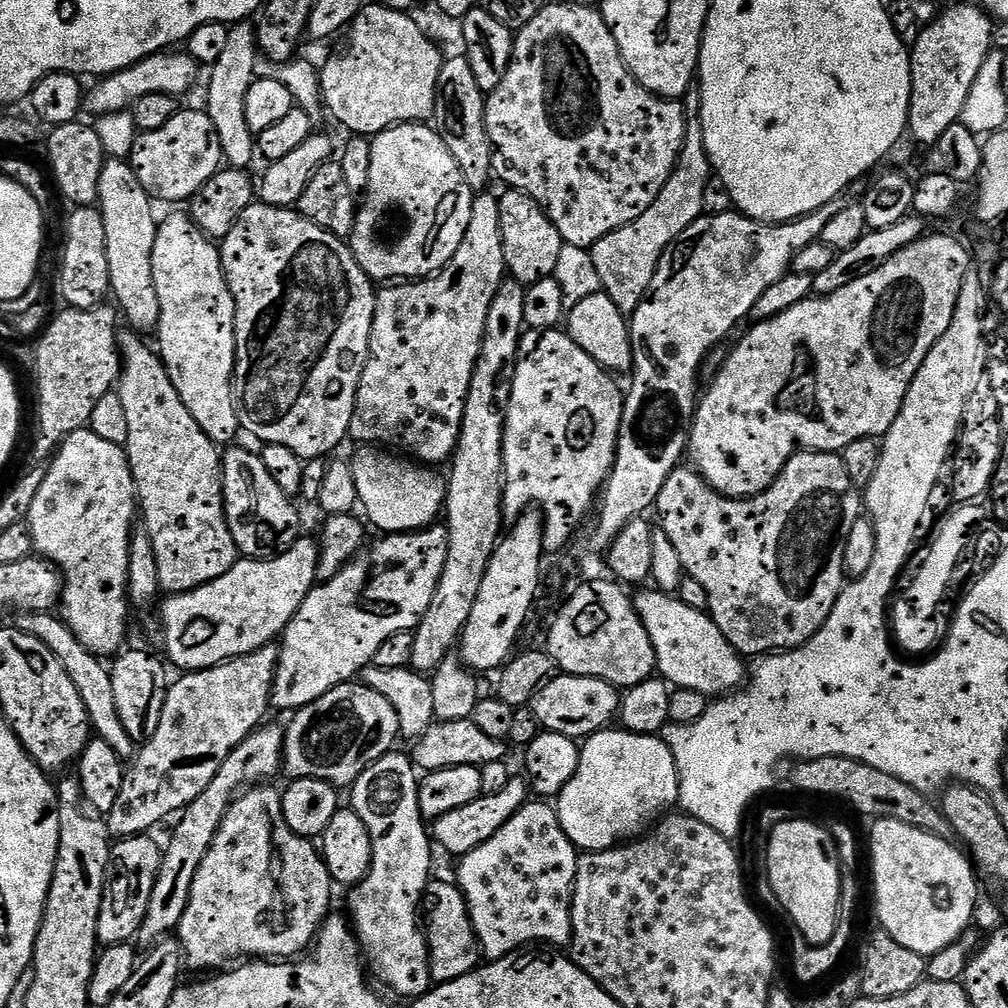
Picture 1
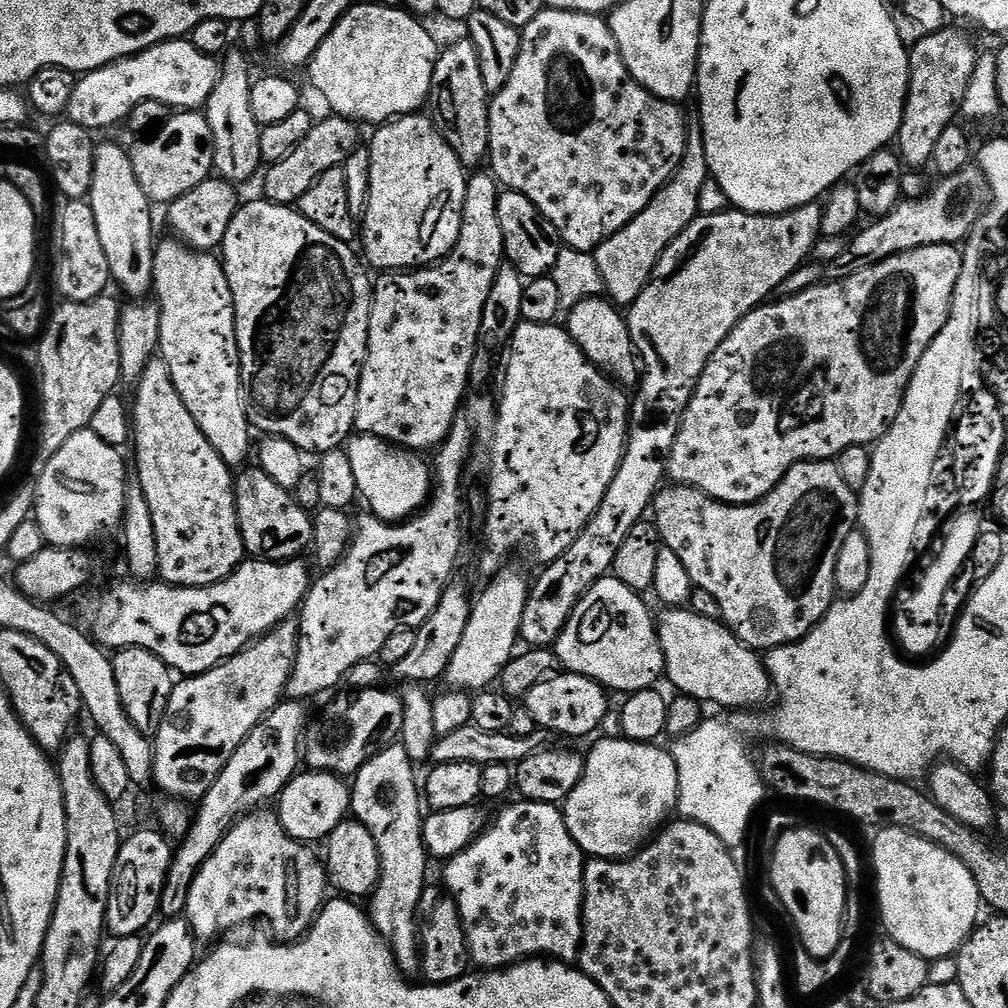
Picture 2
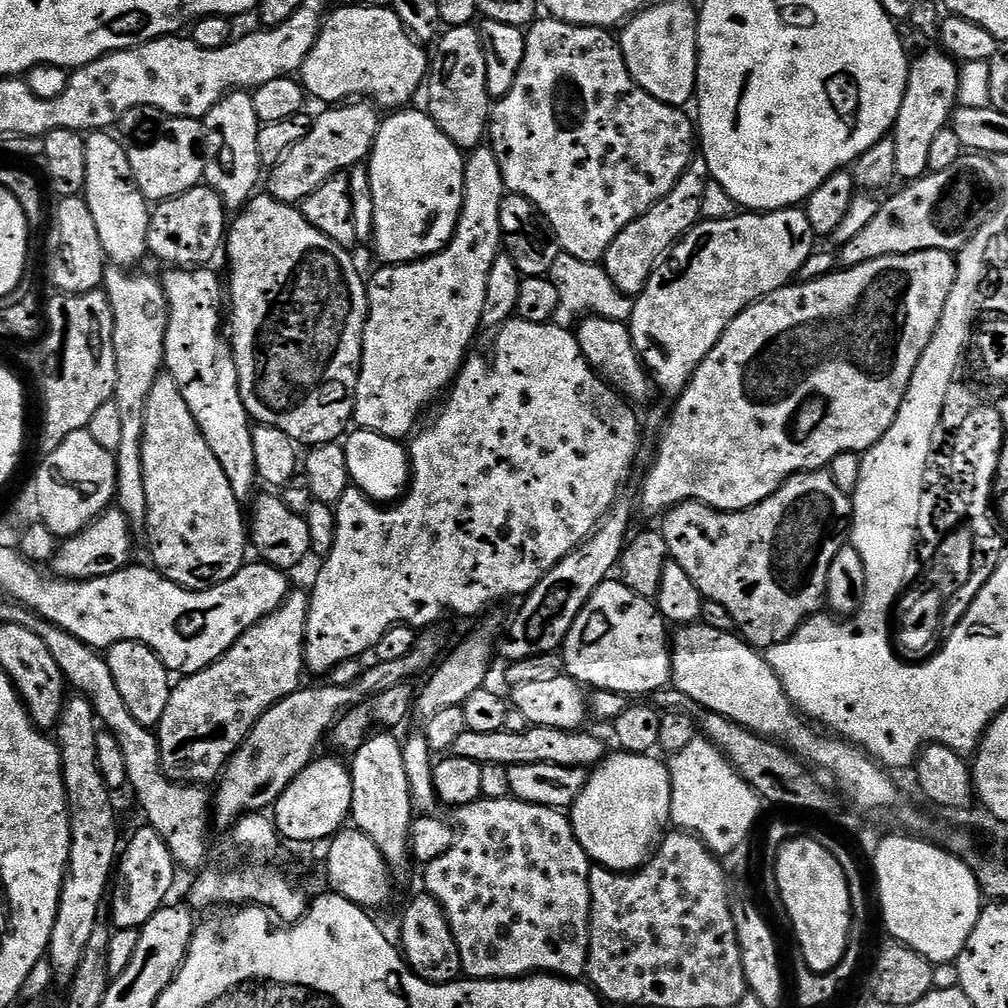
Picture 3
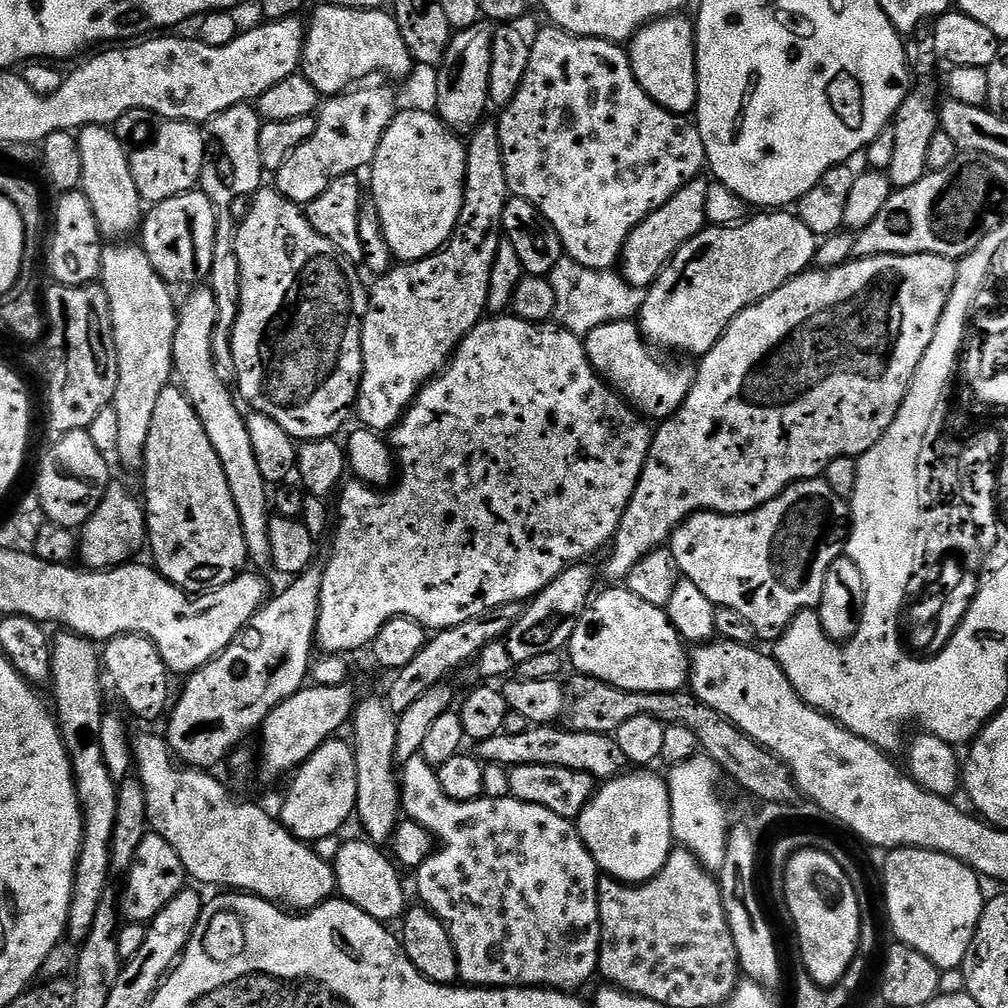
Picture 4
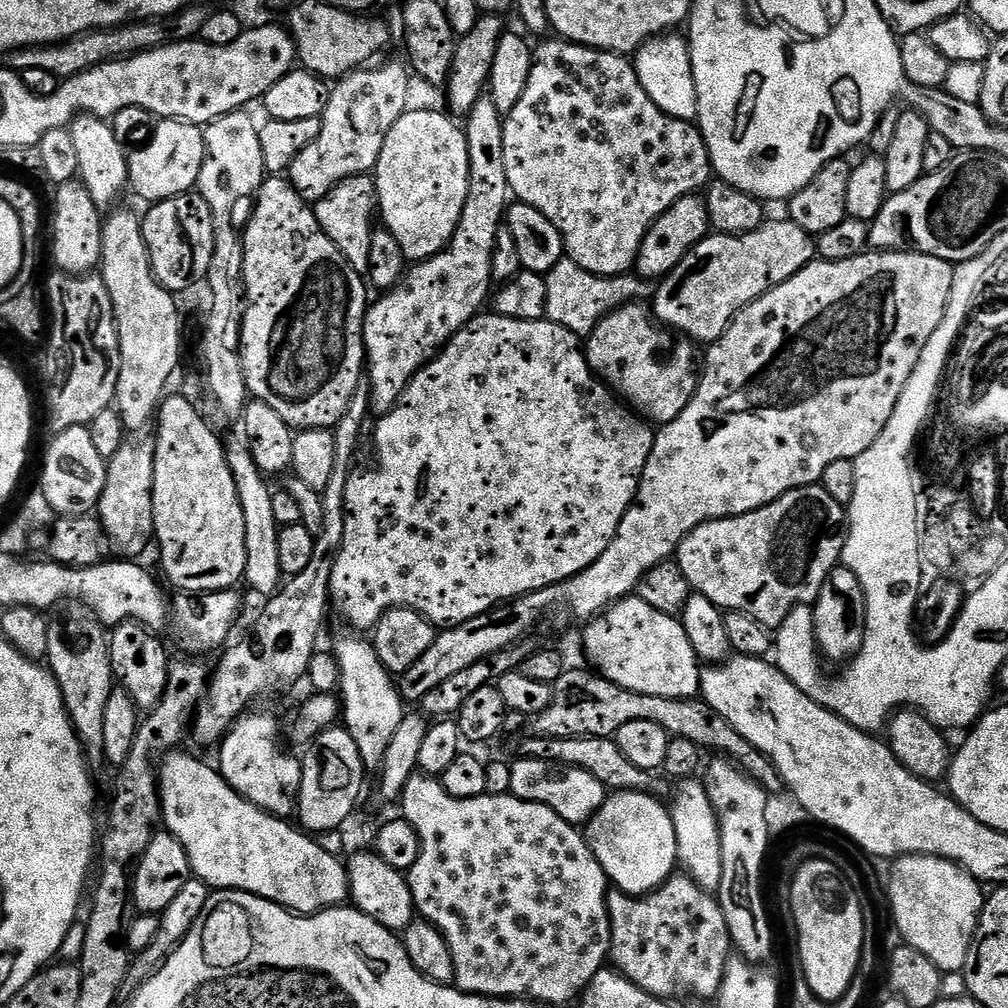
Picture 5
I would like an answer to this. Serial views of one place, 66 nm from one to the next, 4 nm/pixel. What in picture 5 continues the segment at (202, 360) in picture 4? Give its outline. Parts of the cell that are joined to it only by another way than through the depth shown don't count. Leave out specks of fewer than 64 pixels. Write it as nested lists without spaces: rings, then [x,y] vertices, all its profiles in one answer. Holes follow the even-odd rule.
[[[229,447],[227,453],[230,474],[234,474],[234,486],[238,490],[238,502],[242,506],[242,519],[246,522],[246,570],[243,583],[249,584],[258,595],[268,598],[282,584],[282,573],[278,562],[278,538],[281,525],[274,522],[274,510],[270,503],[273,489],[268,488],[269,481],[264,473],[258,470],[247,447]]]

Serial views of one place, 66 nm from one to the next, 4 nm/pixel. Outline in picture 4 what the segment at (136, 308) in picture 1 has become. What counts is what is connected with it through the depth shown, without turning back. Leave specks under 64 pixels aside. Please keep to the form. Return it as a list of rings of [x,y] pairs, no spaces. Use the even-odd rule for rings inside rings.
[[[91,124],[78,132],[78,151],[82,154],[82,191],[98,218],[101,237],[112,242],[120,242],[141,227],[146,208],[134,186],[132,161],[129,149],[118,142],[115,131],[103,124]]]

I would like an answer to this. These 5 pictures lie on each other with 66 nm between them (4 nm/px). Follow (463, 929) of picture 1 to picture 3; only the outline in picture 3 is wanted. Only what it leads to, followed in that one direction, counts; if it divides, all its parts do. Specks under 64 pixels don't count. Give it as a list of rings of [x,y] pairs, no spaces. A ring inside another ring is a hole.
[[[419,894],[404,908],[400,916],[399,947],[412,973],[428,984],[452,984],[461,979],[462,962],[450,922],[442,906],[433,896]]]

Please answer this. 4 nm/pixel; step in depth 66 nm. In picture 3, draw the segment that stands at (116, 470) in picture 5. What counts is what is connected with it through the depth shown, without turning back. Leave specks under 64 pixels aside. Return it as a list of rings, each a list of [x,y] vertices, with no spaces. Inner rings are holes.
[[[110,506],[78,535],[69,536],[63,541],[52,559],[51,575],[61,580],[93,580],[127,568],[131,561],[128,559],[132,556],[132,535],[134,529],[126,514],[118,506]]]

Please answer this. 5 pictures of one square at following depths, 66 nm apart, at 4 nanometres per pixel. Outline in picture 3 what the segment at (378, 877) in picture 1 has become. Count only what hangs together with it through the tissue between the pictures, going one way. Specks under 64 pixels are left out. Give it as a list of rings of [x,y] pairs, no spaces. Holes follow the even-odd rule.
[[[377,734],[369,735],[368,739],[364,741],[357,752],[351,757],[350,771],[352,774],[352,811],[350,813],[350,820],[355,827],[359,828],[361,832],[366,834],[366,838],[370,838],[370,842],[374,842],[374,846],[378,846],[378,850],[384,856],[384,861],[388,863],[389,869],[397,870],[396,868],[404,868],[410,863],[410,849],[409,840],[411,838],[411,826],[414,819],[414,805],[412,802],[412,795],[410,794],[410,782],[406,782],[406,766],[402,762],[402,744],[398,739],[395,740],[395,735],[380,734],[384,736],[376,736]]]

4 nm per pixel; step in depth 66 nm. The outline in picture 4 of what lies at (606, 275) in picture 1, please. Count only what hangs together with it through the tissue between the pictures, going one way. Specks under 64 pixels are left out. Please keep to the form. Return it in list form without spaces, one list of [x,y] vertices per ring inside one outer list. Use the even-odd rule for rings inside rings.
[[[704,178],[692,180],[685,188],[678,190],[670,202],[654,210],[626,238],[624,249],[620,251],[618,272],[630,286],[647,290],[662,274],[662,270],[672,256],[685,244],[690,242],[706,227],[704,207],[709,181]]]

